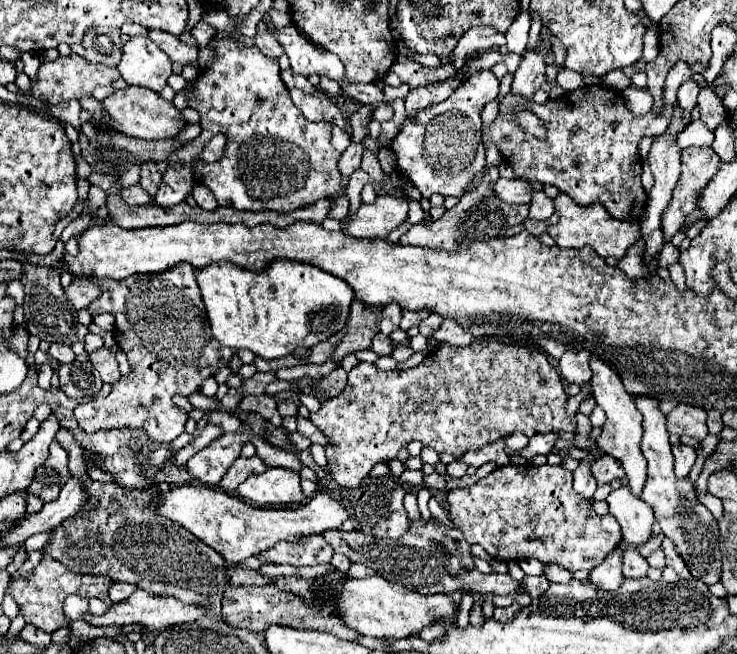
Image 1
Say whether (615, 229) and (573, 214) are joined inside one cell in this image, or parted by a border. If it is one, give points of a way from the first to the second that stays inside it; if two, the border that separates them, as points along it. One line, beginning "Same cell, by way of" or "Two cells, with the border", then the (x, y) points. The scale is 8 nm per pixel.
Same cell, by way of (605, 229)

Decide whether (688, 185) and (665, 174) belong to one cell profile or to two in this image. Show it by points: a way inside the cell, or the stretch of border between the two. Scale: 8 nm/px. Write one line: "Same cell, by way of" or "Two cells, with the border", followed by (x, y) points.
Two cells, with the border (666, 243), (660, 225), (661, 214), (667, 209), (673, 195), (673, 190), (681, 177), (682, 150)

